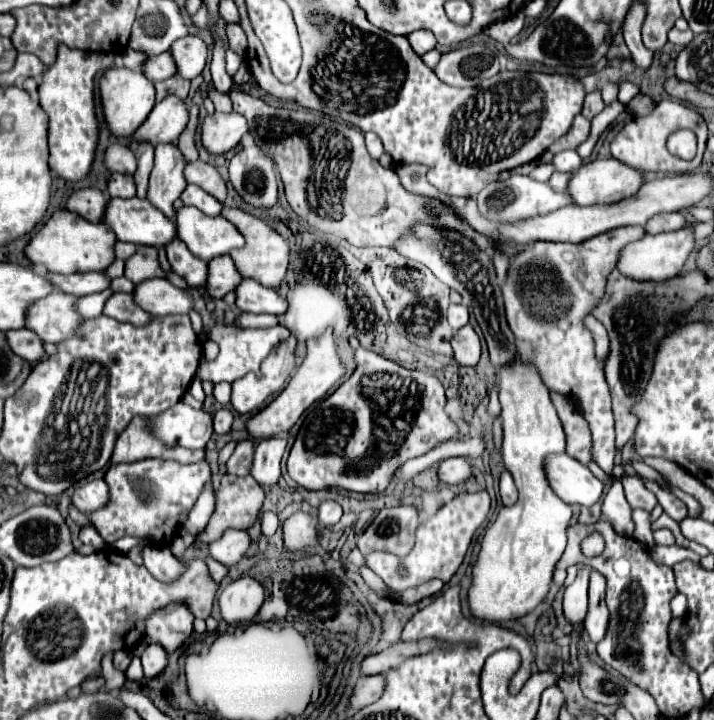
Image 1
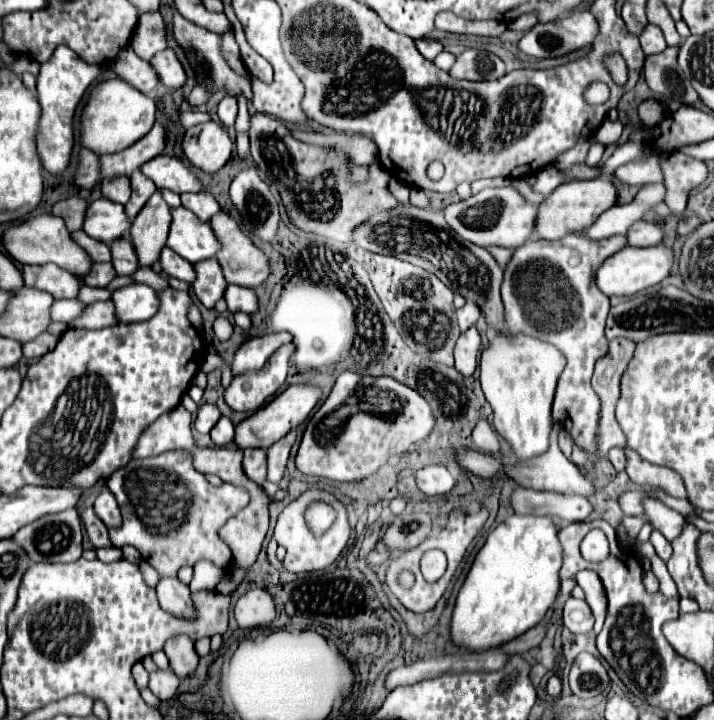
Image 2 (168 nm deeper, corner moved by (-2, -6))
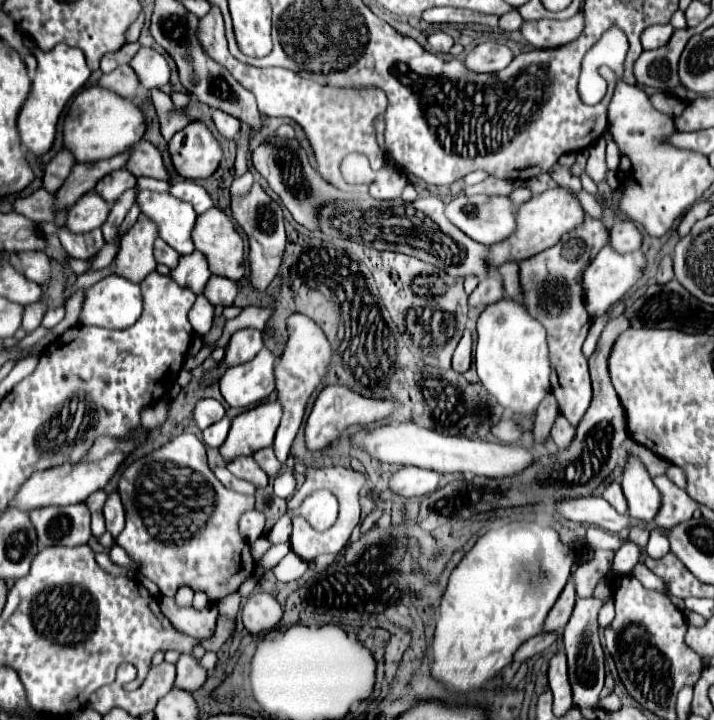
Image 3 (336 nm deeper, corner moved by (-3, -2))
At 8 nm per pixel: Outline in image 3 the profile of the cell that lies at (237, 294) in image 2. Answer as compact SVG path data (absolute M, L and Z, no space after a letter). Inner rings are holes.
M211 277L211 283L207 285L207 299L213 303L213 305L223 305L223 307L229 307L235 303L235 297L237 297L239 289L237 289L237 283L231 281L231 279L223 279L223 277Z

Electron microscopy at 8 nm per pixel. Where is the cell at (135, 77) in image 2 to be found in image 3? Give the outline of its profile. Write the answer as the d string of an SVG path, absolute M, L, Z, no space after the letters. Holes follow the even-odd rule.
M119 65L109 75L103 75L101 81L99 81L99 85L107 87L107 89L115 89L119 95L133 99L137 95L137 91L139 91L139 77L133 71L133 67Z

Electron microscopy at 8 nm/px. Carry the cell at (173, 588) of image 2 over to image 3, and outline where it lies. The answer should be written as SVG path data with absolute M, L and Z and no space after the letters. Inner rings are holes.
M161 595L161 609L171 619L171 623L175 623L175 627L187 631L187 635L195 635L197 639L211 635L219 615L217 603L207 603L203 611L197 611L195 607L181 607L177 605L175 597L165 595Z

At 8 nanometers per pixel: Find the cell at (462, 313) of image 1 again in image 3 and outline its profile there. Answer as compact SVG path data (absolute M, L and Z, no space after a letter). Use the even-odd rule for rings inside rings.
M501 277L481 279L477 289L469 295L469 307L487 307L501 301Z

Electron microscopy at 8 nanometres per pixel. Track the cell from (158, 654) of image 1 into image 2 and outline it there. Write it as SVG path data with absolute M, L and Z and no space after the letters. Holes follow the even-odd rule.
M158 671L150 675L150 691L160 699L160 701L170 701L180 685L180 679L170 671Z

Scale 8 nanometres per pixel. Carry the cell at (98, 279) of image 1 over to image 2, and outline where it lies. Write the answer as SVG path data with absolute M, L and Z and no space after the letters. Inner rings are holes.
M46 263L42 267L24 265L22 275L24 275L26 287L36 287L36 289L48 291L54 299L76 297L78 289L80 289L78 279L54 263Z

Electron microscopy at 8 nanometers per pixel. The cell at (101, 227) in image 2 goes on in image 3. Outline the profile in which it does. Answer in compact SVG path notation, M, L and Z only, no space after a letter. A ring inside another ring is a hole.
M91 191L91 195L83 195L83 199L79 199L79 203L69 209L65 225L69 227L69 231L89 233L93 229L99 229L107 221L109 209L109 203L101 195Z

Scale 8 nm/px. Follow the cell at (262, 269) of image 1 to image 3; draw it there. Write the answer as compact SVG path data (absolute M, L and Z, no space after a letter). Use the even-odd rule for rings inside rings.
M211 207L209 211L199 215L199 223L195 225L195 247L197 251L201 251L211 267L213 275L221 275L233 281L241 281L245 275L245 245L241 235L237 233L233 221L217 207Z

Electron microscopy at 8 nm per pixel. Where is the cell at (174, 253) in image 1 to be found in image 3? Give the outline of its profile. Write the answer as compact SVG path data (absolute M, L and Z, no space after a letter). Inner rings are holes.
M157 239L157 243L155 243L155 259L157 259L157 263L165 263L169 269L175 269L177 263L179 263L179 257L181 255L173 247L163 243L163 239Z

